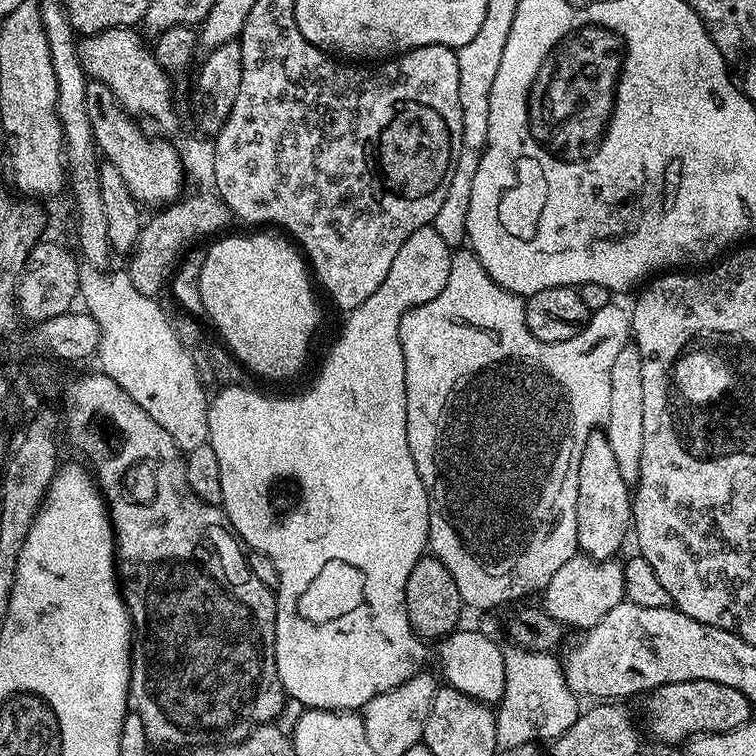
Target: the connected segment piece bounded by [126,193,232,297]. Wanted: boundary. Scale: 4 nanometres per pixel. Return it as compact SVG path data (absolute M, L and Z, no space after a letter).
M213 193L196 194L187 199L159 209L156 216L152 217L141 227L139 240L129 255L130 262L126 265L128 276L134 288L144 295L157 297L159 291L167 287L168 281L175 272L175 268L189 251L190 245L200 242L200 239L210 236L222 229L232 215L225 206L224 201Z

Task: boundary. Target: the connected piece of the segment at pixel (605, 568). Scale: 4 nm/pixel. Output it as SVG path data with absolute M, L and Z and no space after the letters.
M578 554L564 563L554 578L544 587L542 607L560 624L569 629L587 630L597 624L614 606L625 603L624 565L619 559L591 560L589 556Z

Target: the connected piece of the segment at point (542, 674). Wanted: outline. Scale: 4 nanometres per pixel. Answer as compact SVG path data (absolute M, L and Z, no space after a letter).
M514 648L505 653L504 665L504 697L496 708L497 747L503 750L527 743L550 742L567 733L580 716L582 706L566 682L563 663L553 653Z

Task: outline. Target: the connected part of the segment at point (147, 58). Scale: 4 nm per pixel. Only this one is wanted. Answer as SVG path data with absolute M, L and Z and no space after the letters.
M135 27L111 28L93 36L85 36L77 43L78 58L85 73L91 79L101 80L118 98L128 115L133 118L145 116L156 120L158 127L168 134L176 124L176 112L172 109L172 84L169 73L156 61L153 49L140 41Z

